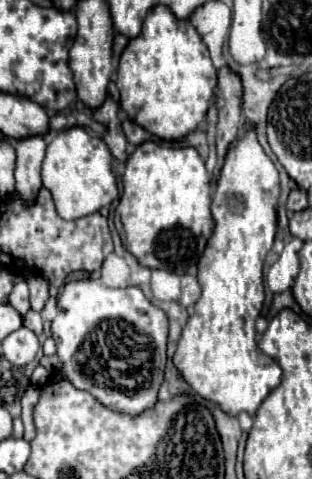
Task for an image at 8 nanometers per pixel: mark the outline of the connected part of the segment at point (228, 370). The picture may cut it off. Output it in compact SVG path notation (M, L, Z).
M246 131L246 135L242 139L236 141L236 149L228 151L226 155L226 161L222 165L222 173L220 173L220 179L218 179L218 189L216 189L216 195L214 195L214 201L212 201L212 219L214 219L214 231L212 231L212 237L208 239L206 243L206 249L198 261L198 283L202 287L202 297L198 299L198 303L194 305L194 313L190 315L188 323L184 325L184 331L178 339L178 349L174 353L174 365L180 373L180 377L202 397L202 399L208 399L212 403L216 403L222 411L228 411L228 415L236 417L240 413L248 413L248 415L256 415L258 407L262 405L262 401L270 395L272 389L276 389L282 381L282 369L280 365L268 357L266 353L260 351L260 347L256 345L256 327L254 327L254 321L256 317L260 315L260 309L262 309L262 303L264 303L264 285L262 285L262 265L264 265L264 259L268 255L268 251L272 249L272 243L274 243L274 235L276 235L276 201L278 201L278 195L280 195L280 183L278 183L278 171L274 167L274 163L268 159L268 155L264 153L264 149L260 147L258 139L256 139L256 133L254 131Z

